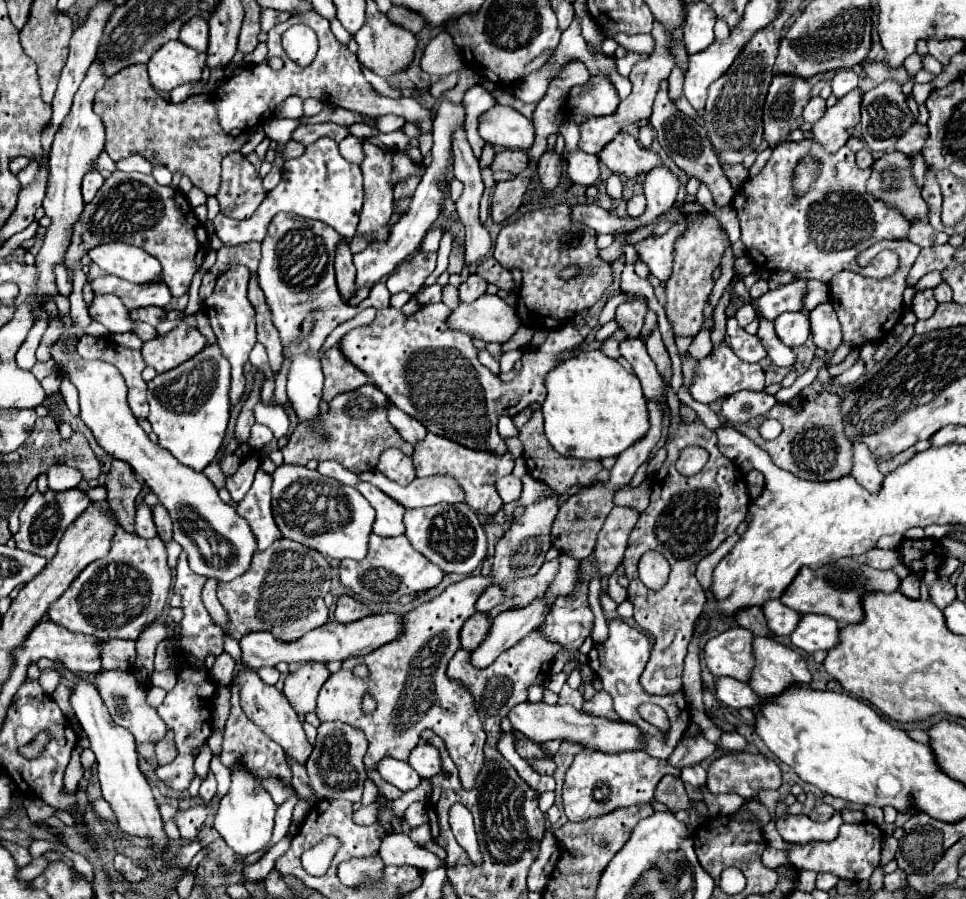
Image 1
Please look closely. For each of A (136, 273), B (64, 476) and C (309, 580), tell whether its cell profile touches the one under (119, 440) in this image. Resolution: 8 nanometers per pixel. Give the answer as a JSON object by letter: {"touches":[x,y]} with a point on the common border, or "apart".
{"A":"apart","B":"apart","C":{"touches":[243,572]}}

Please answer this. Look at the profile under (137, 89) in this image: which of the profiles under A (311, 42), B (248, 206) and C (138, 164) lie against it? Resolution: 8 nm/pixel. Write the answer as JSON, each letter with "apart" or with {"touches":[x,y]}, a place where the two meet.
{"A":"apart","B":{"touches":[221,169]},"C":{"touches":[140,154]}}

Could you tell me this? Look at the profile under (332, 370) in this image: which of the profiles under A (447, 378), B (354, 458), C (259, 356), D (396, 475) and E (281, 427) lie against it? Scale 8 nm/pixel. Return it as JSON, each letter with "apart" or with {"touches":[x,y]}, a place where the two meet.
{"A":{"touches":[353,364]},"B":{"touches":[350,391]},"C":"apart","D":"apart","E":"apart"}

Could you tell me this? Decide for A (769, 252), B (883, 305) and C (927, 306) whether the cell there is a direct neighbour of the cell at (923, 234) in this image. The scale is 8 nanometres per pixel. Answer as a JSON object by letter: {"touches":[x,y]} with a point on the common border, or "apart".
{"A":{"touches":[909,230]},"B":{"touches":[915,243]},"C":"apart"}

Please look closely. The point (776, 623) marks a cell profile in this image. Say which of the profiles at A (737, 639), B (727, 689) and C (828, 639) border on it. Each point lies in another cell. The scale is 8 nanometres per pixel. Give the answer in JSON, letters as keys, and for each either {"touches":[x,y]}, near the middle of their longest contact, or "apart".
{"A":"apart","B":"apart","C":{"touches":[796,625]}}

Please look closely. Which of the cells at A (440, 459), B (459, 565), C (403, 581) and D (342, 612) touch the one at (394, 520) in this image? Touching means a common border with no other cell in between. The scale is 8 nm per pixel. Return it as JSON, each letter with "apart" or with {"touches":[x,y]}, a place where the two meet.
{"A":"apart","B":{"touches":[402,521]},"C":{"touches":[386,536]},"D":"apart"}

